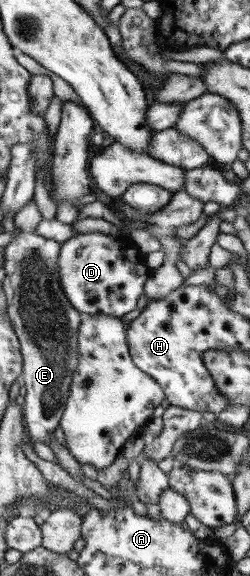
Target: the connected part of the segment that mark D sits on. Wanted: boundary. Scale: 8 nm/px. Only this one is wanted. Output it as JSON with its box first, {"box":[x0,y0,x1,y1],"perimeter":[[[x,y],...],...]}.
{"box":[59,234,153,317],"perimeter":[[[80,234],[62,244],[59,256],[63,290],[78,311],[89,315],[122,317],[134,311],[153,274],[147,265],[148,255],[142,253],[129,236]]]}

